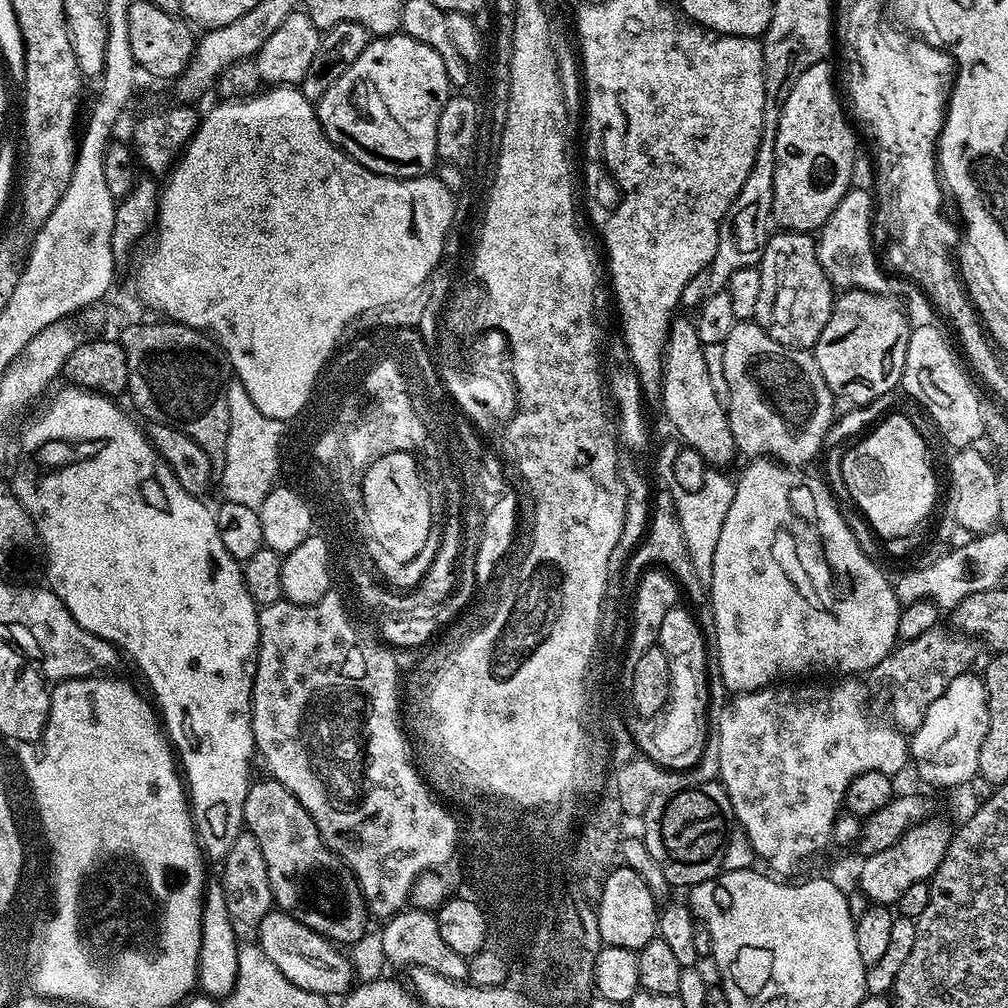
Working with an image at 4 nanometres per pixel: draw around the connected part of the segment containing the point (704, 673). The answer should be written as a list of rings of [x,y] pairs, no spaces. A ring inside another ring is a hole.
[[[675,606],[666,610],[666,618],[662,618],[662,630],[658,630],[656,644],[666,654],[670,662],[670,694],[668,695],[668,705],[664,707],[658,723],[651,730],[656,734],[656,748],[652,748],[650,759],[655,762],[657,768],[668,768],[672,772],[684,772],[687,768],[692,768],[702,758],[704,747],[710,735],[708,729],[708,704],[710,697],[708,694],[708,658],[710,648],[706,645],[706,637],[700,628],[700,623],[696,621],[695,615],[687,607]]]

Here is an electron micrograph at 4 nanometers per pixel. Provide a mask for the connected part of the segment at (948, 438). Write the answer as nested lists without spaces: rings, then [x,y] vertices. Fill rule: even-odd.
[[[920,324],[917,328],[915,325],[908,334],[902,392],[913,396],[928,411],[929,418],[936,423],[945,442],[953,444],[951,447],[959,450],[972,446],[983,436],[986,416],[980,413],[980,400],[976,397],[977,385],[973,377],[963,367],[960,369],[956,365],[958,352],[953,345],[952,348],[948,345],[947,338],[934,325]]]

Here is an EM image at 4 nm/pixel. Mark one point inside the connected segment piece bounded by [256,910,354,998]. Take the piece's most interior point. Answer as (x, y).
(308, 959)

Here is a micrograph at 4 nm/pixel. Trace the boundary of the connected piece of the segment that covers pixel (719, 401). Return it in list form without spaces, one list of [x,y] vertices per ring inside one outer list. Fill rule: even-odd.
[[[673,319],[671,328],[668,329],[668,345],[664,347],[664,373],[660,383],[659,403],[664,403],[664,416],[672,423],[672,428],[677,437],[687,447],[698,450],[709,466],[728,466],[732,459],[737,459],[734,434],[730,434],[730,422],[725,401],[714,390],[710,382],[710,373],[706,371],[706,358],[704,357],[704,344],[698,338],[695,319]]]

